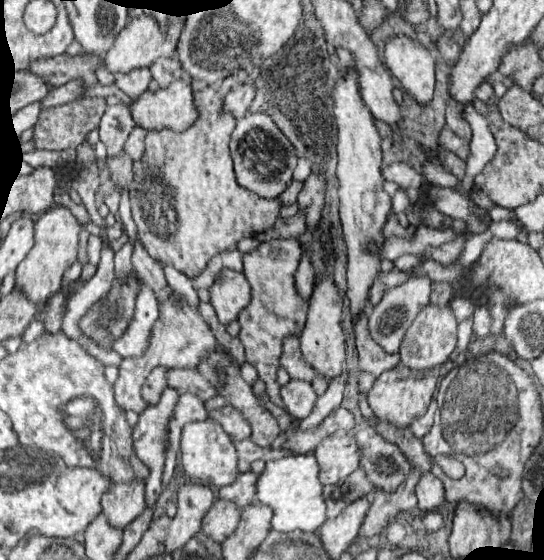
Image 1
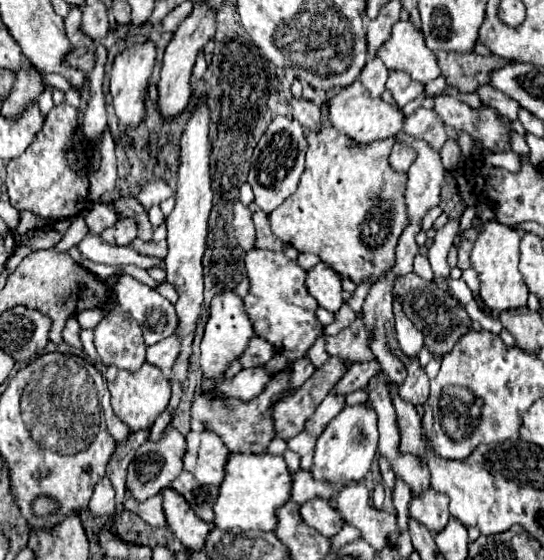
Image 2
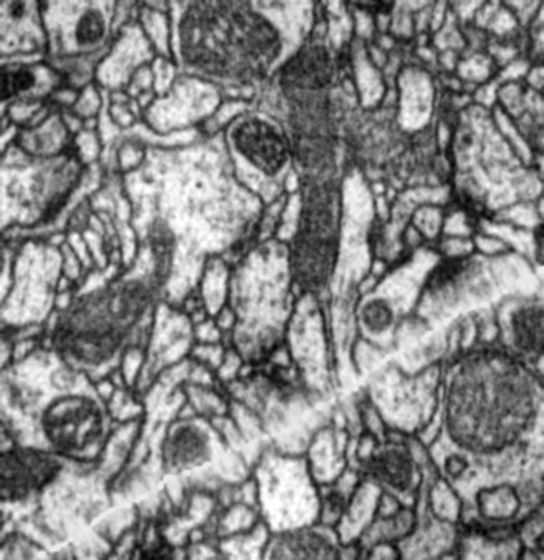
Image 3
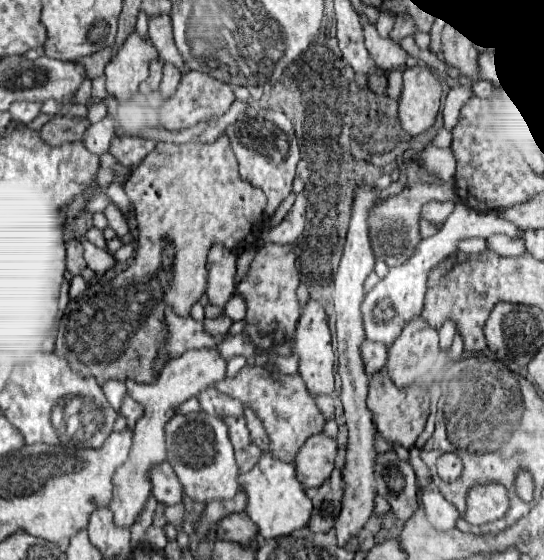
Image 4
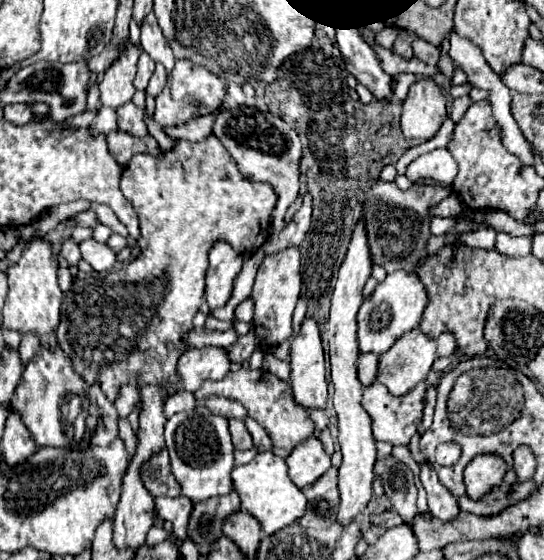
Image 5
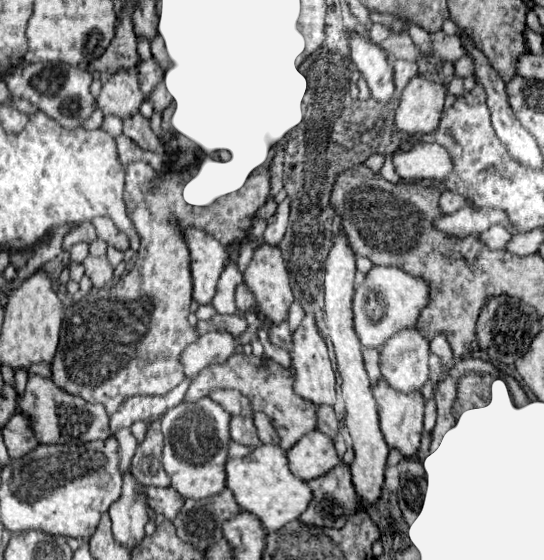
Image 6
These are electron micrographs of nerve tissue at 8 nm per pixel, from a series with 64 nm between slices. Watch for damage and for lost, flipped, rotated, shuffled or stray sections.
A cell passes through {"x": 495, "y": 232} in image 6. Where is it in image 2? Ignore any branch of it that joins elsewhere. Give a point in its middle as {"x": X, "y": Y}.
{"x": 94, "y": 250}

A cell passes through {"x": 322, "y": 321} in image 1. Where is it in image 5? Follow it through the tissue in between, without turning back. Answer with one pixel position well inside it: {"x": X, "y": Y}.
{"x": 308, "y": 365}

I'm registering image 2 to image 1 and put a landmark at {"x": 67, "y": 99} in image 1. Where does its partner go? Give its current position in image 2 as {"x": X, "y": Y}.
{"x": 484, "y": 100}

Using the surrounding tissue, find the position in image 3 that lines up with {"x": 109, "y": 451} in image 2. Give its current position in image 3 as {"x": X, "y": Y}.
{"x": 434, "y": 448}

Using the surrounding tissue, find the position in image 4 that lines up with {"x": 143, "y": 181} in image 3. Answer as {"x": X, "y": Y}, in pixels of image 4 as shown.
{"x": 149, "y": 177}

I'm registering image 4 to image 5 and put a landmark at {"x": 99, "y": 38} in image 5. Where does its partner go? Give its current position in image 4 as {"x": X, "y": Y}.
{"x": 102, "y": 39}

